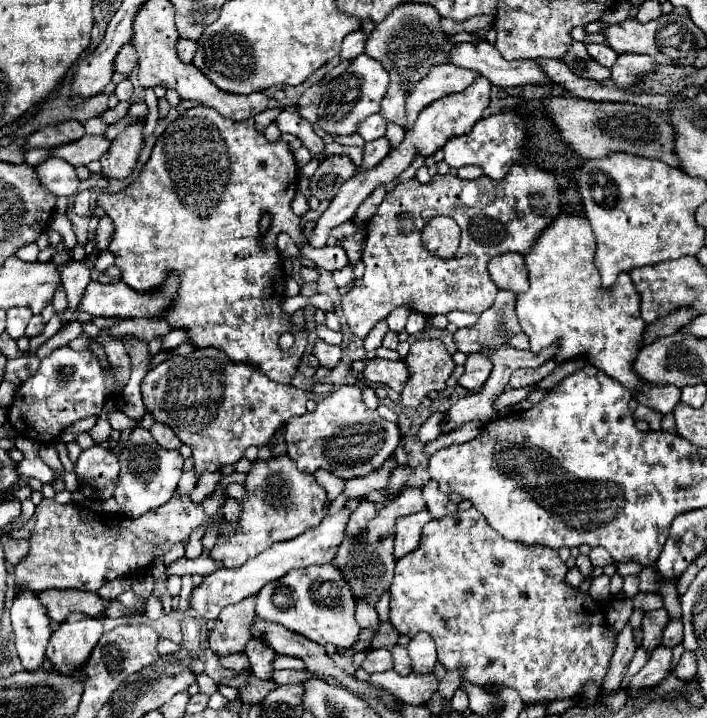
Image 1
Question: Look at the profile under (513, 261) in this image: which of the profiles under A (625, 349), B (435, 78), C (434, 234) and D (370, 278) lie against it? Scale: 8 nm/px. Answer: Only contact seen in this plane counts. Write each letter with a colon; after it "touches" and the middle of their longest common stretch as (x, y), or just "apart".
A: touches (527, 275)
B: apart
C: apart
D: touches (492, 258)

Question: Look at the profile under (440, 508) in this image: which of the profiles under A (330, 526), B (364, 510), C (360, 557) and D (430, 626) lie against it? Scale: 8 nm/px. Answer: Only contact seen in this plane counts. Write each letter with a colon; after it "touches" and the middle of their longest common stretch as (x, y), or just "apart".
A: apart
B: apart
C: touches (423, 497)
D: touches (445, 515)

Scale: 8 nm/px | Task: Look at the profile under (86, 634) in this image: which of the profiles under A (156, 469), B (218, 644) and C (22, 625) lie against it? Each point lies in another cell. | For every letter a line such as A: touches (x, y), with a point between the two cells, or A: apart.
A: apart
B: apart
C: touches (48, 641)

